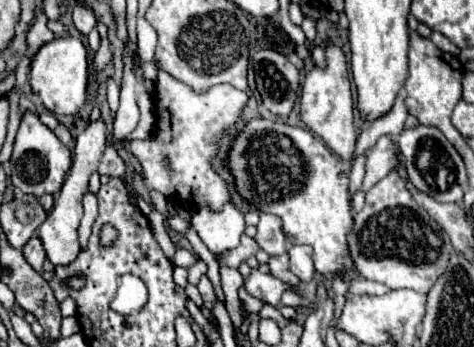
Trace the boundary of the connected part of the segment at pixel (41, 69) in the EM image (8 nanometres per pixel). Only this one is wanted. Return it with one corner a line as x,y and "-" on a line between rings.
62,36
44,44
32,60
30,86
52,114
78,114
88,98
88,50
82,40

